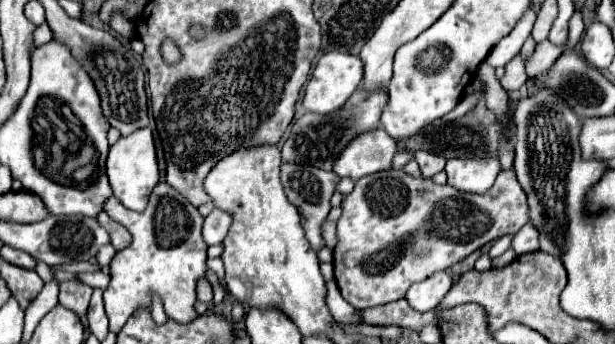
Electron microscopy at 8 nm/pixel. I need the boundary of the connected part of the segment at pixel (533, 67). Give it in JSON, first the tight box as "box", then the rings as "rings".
{"box":[526,40,562,77],"rings":[[[548,40],[537,44],[534,55],[526,61],[526,73],[530,77],[536,77],[542,71],[548,71],[561,52],[562,47],[552,44]]]}

